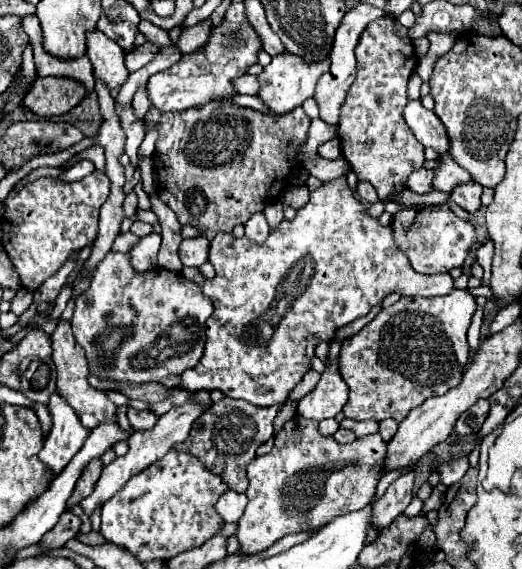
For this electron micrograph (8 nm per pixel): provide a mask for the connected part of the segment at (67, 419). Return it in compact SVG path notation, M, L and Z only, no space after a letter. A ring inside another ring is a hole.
M52 394L48 408L52 414L52 428L38 458L54 476L58 476L60 470L64 470L64 466L72 460L72 456L82 448L90 432L80 426L76 412L64 404L64 398L58 394Z

